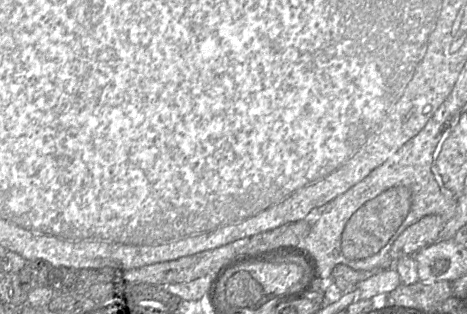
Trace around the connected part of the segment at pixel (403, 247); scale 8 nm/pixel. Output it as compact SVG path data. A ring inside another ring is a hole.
M435 214L426 215L407 227L394 241L389 251L391 260L413 256L422 248L438 240L445 226L444 219Z

